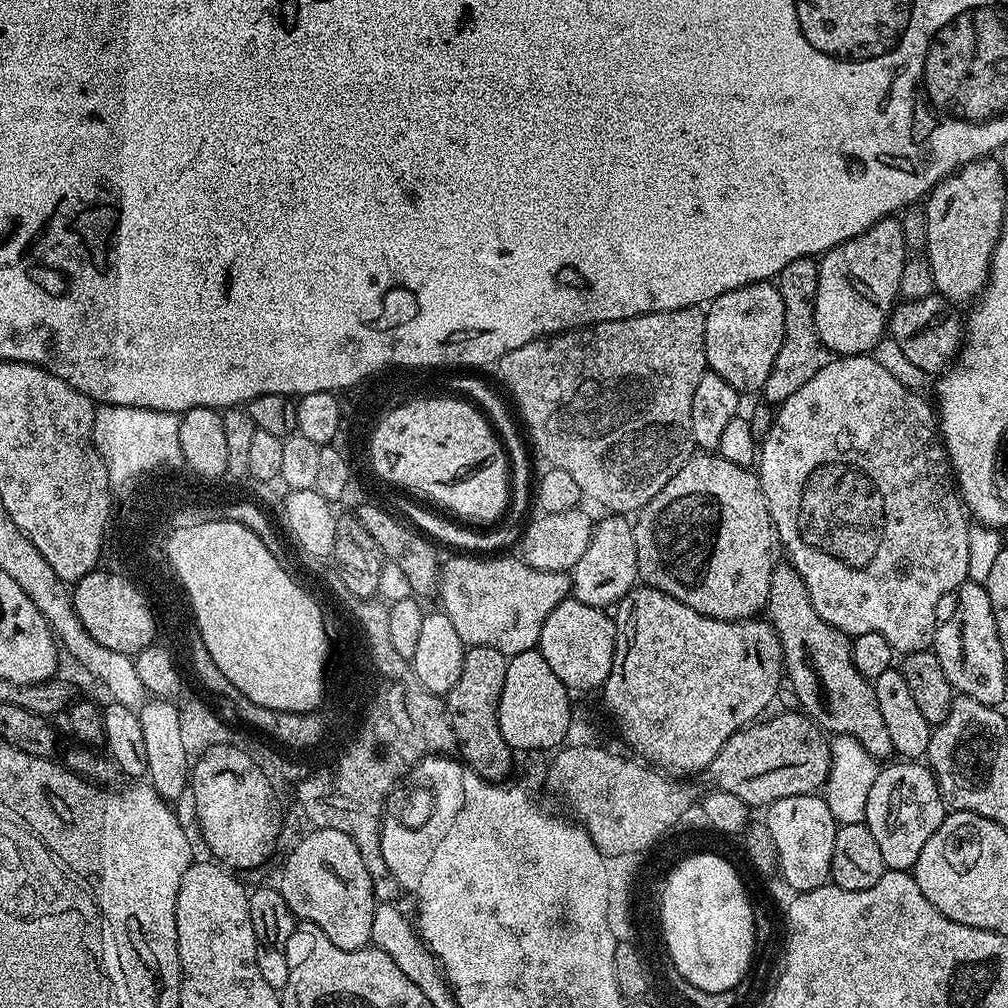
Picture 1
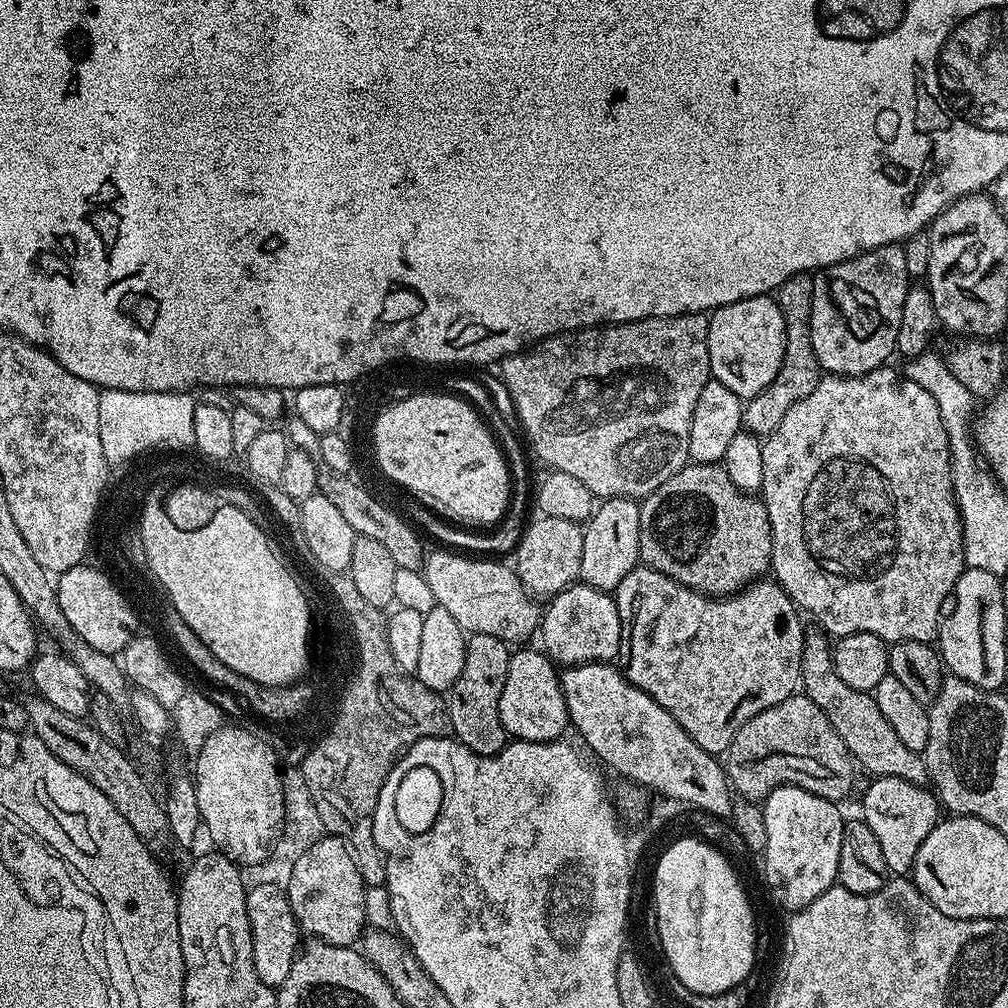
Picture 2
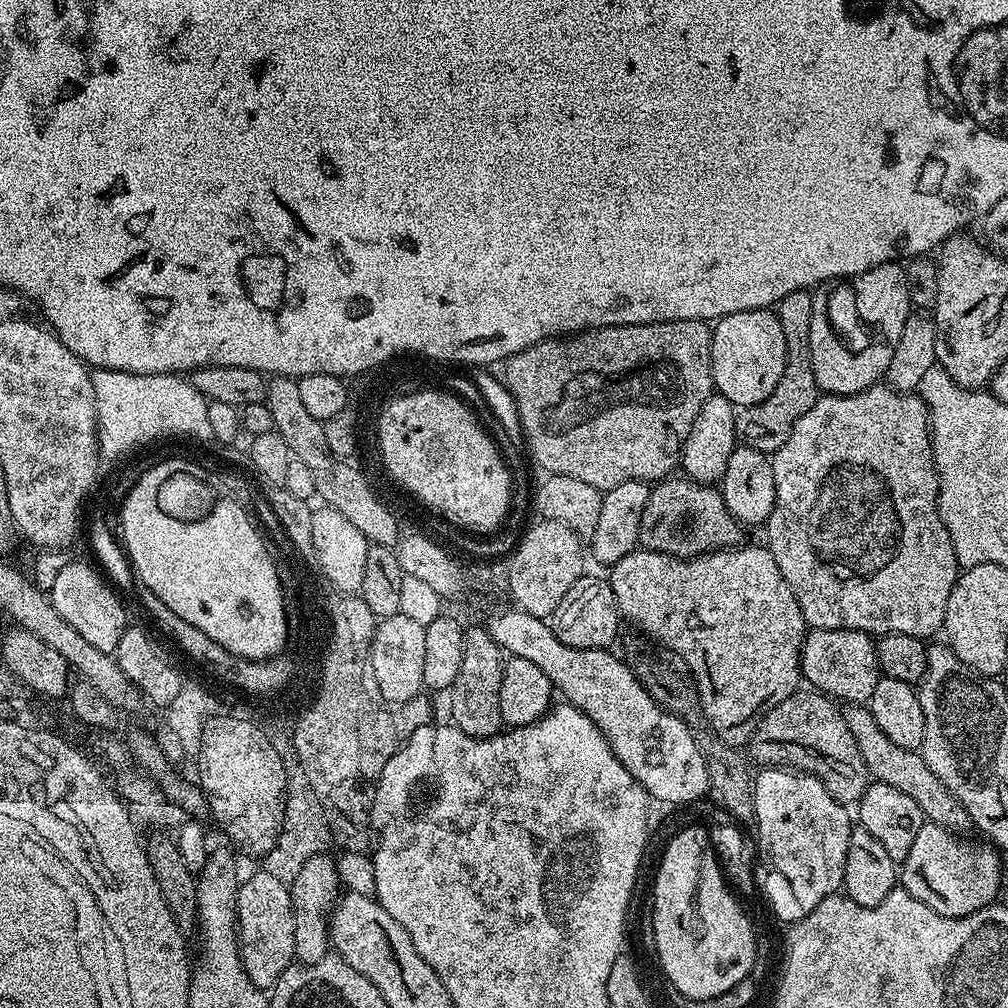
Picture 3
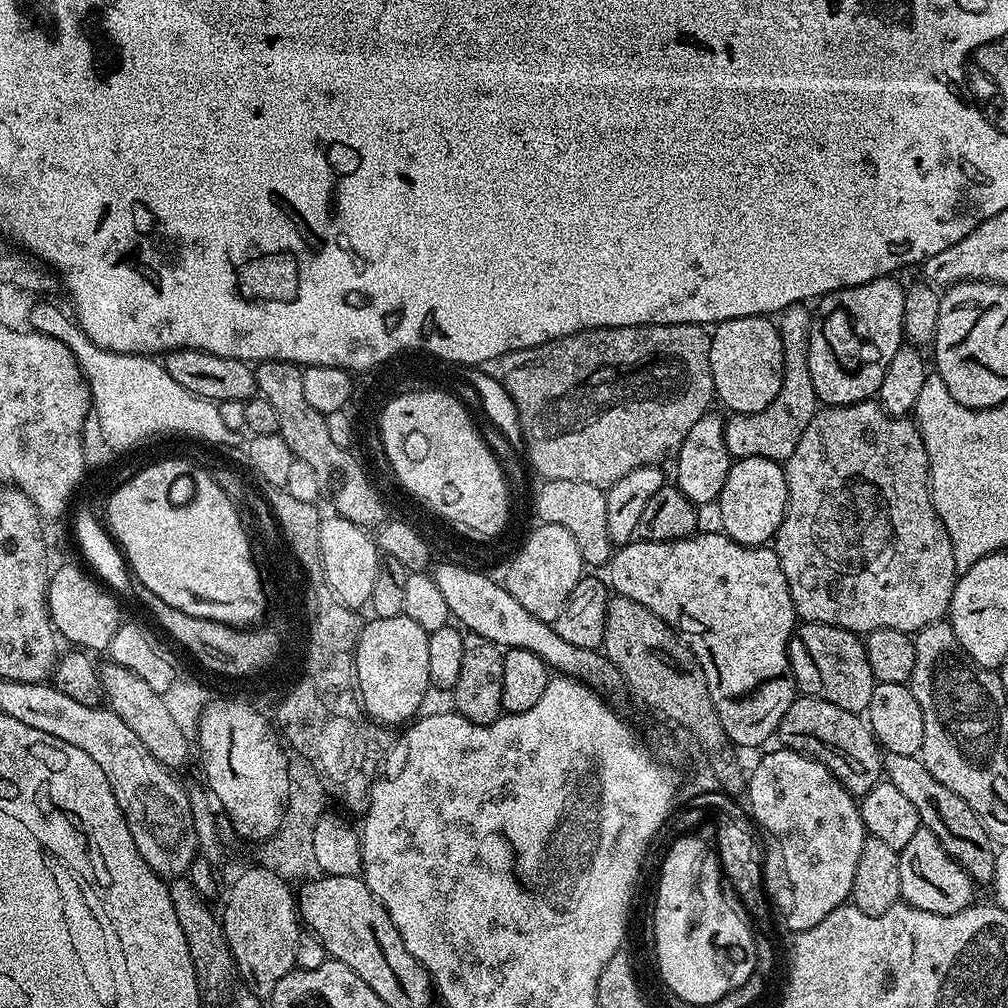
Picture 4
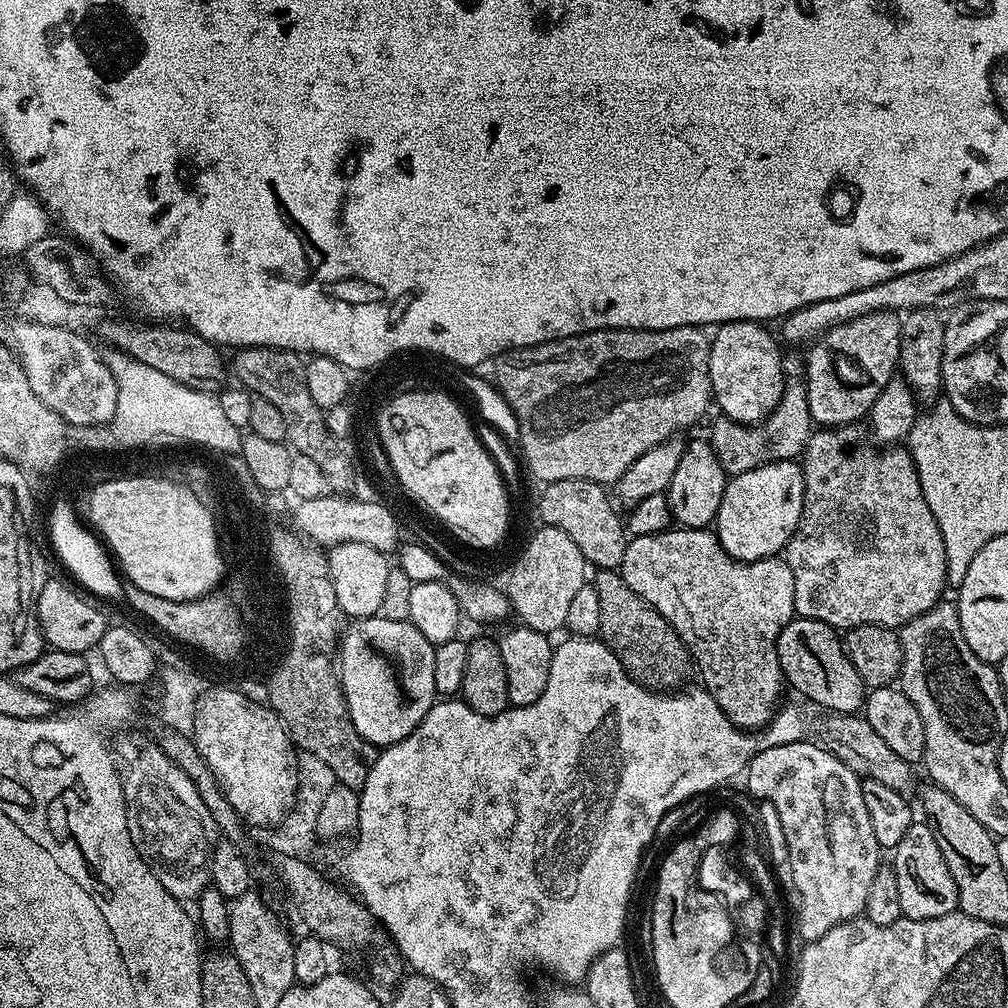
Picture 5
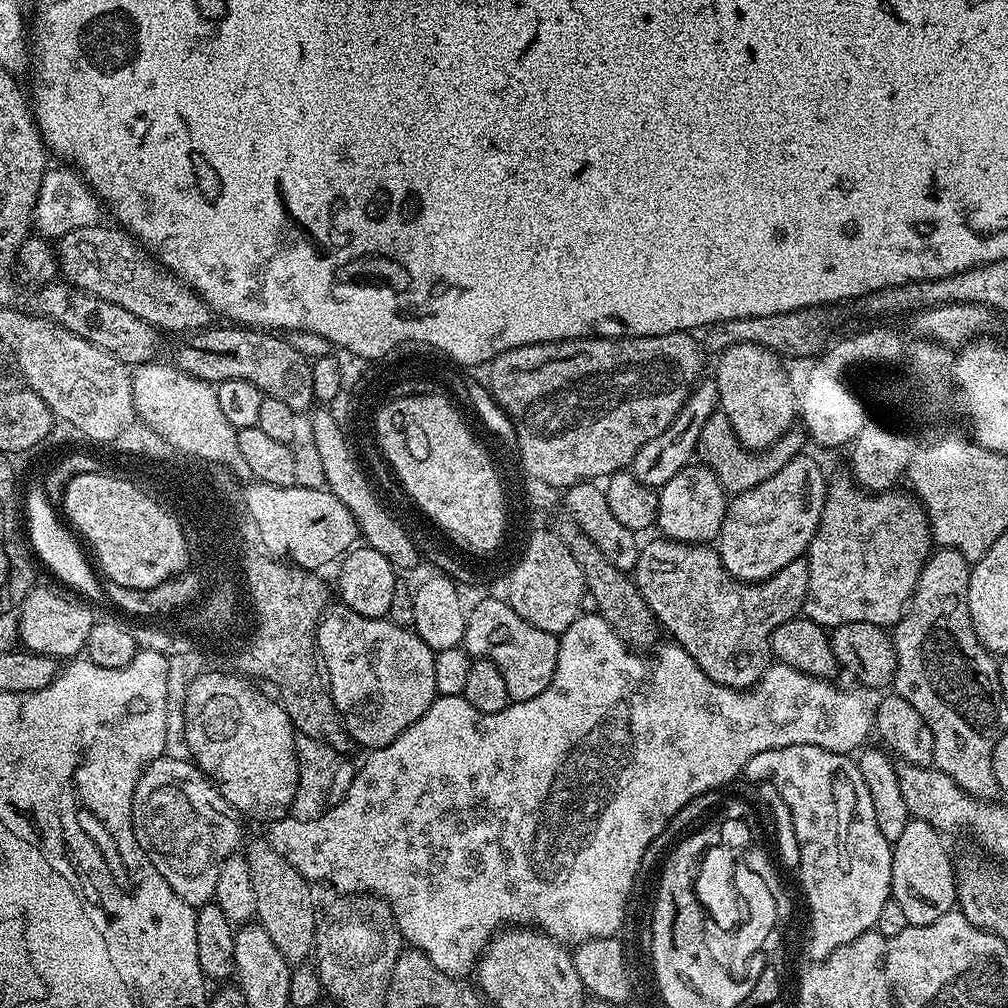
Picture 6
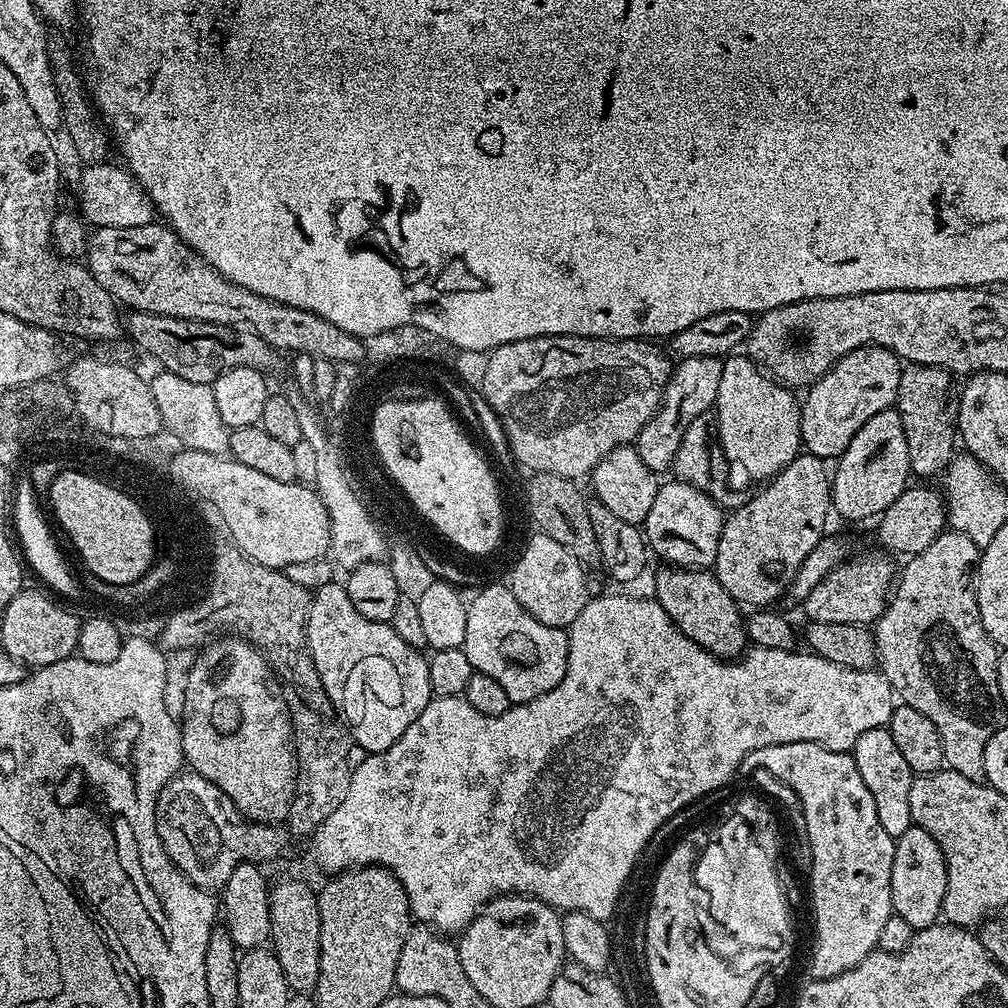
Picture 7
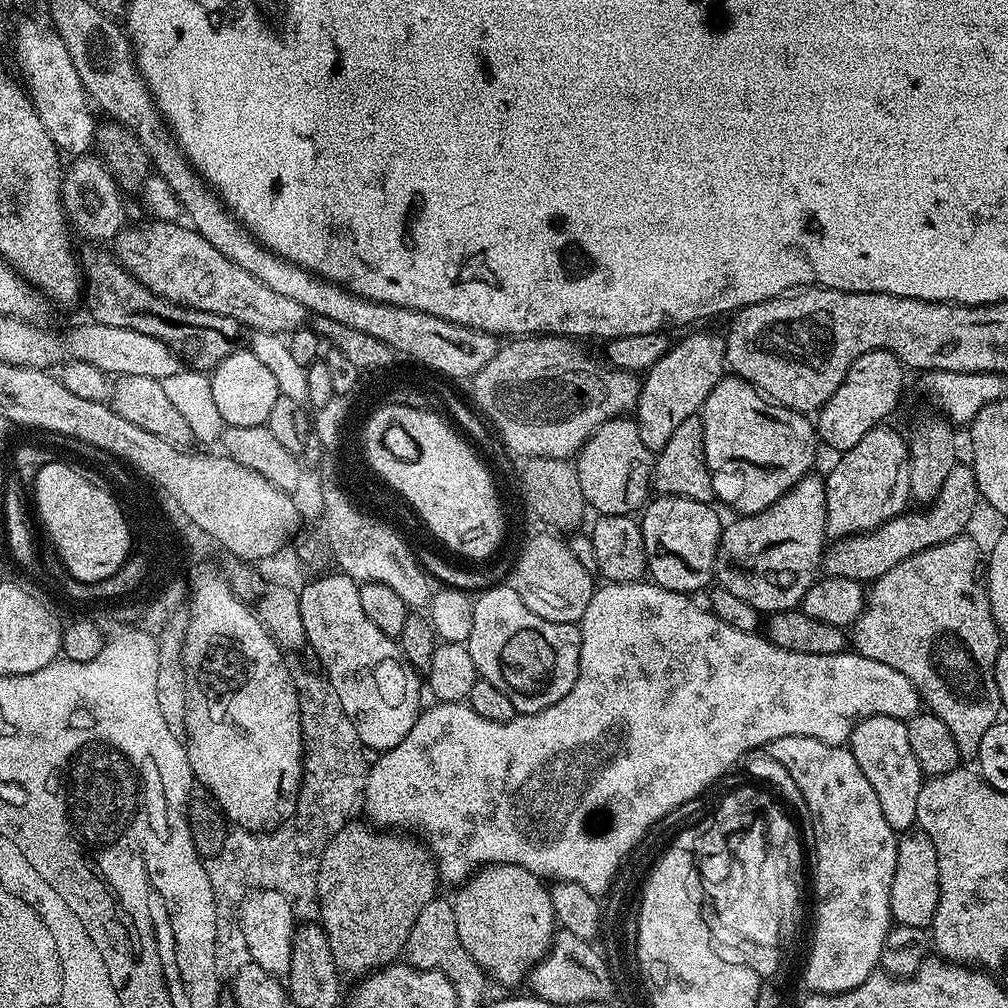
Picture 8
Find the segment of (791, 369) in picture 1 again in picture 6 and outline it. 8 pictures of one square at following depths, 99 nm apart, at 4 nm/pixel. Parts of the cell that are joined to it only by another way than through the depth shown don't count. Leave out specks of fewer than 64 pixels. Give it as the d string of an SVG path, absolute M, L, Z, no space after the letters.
M717 410L710 414L710 418L706 418L706 424L702 426L702 432L698 434L696 456L699 463L714 470L725 493L739 494L746 490L754 490L758 482L766 482L766 478L778 474L778 470L786 466L786 462L790 462L795 456L805 451L804 444L806 445L806 433L803 427L793 426L787 432L783 432L768 448L759 450L745 448L734 434L726 414Z

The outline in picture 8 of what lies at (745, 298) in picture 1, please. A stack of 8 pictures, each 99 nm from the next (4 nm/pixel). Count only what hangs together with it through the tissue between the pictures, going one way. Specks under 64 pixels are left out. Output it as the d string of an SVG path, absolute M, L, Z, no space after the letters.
M725 374L710 390L704 407L699 413L704 427L704 460L714 474L725 472L740 479L740 493L736 496L736 512L741 516L753 516L778 502L803 476L809 475L816 464L816 444L818 433L813 421L803 412L795 412L780 404L773 404L764 393L753 384L748 384L740 376Z

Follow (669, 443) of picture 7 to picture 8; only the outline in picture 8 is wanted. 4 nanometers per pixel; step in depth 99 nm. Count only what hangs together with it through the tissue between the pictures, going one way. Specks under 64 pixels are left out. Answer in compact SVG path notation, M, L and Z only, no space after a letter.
M692 332L673 343L654 366L643 373L640 397L634 409L634 419L642 442L653 454L662 450L674 435L674 430L703 409L706 398L726 374L724 336L712 332Z

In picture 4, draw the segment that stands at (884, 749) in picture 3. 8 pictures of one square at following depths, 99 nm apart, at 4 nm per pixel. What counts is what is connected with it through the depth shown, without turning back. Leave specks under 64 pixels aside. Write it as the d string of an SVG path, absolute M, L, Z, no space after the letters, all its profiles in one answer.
M887 754L882 760L882 772L887 783L898 786L898 791L914 805L914 810L918 810L921 825L930 829L940 839L940 845L956 861L964 865L964 869L968 871L973 881L986 880L988 882L993 879L996 852L992 837L988 835L988 831L982 826L974 810L970 810L970 806L966 806L966 802L962 802L962 798L958 798L954 790L942 786L942 782L938 782L938 778L934 778L934 774L926 770L924 761L919 756Z

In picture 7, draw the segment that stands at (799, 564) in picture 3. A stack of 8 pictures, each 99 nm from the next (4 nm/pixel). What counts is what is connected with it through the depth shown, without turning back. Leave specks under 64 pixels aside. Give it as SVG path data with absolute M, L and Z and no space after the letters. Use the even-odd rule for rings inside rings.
M868 552L865 556L853 555L833 569L808 597L802 601L802 608L812 622L842 622L843 624L871 625L884 613L884 606L894 587L894 568L888 565L889 557L875 556ZM888 559L888 560L887 560Z

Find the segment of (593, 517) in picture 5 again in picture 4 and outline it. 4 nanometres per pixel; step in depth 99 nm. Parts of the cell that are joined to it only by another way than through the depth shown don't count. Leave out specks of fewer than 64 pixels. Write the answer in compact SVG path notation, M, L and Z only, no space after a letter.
M570 478L544 480L532 500L532 508L536 511L540 524L562 526L578 542L578 550L582 554L585 565L609 563L614 545L608 539L606 530L606 492L598 486L590 486L590 482L570 482Z

